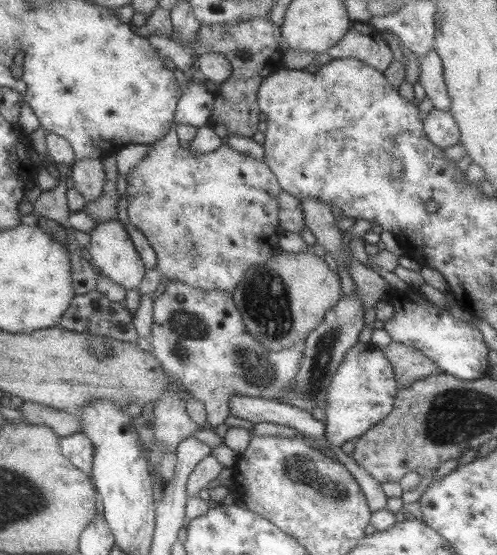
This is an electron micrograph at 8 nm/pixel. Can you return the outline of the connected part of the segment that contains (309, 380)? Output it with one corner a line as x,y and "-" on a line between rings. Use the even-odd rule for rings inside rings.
356,289
352,290
348,296
341,296
336,304
328,309
321,322
306,335
298,371
296,371
288,391
284,391
278,397
278,402
286,402
288,405
310,413
312,413
313,407
325,409
326,392
328,392
331,377
346,355
346,351
358,342
358,333
364,327
364,312
362,300
358,300

